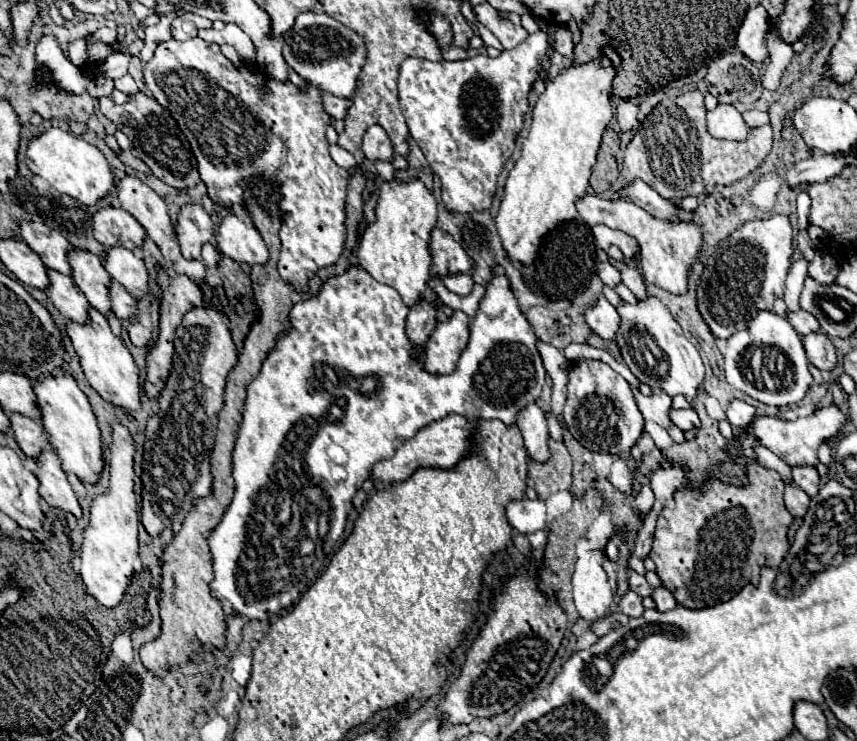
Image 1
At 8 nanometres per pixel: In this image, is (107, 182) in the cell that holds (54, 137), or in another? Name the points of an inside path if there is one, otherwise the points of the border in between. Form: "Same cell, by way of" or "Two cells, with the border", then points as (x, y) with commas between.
Same cell, by way of (80, 161)

